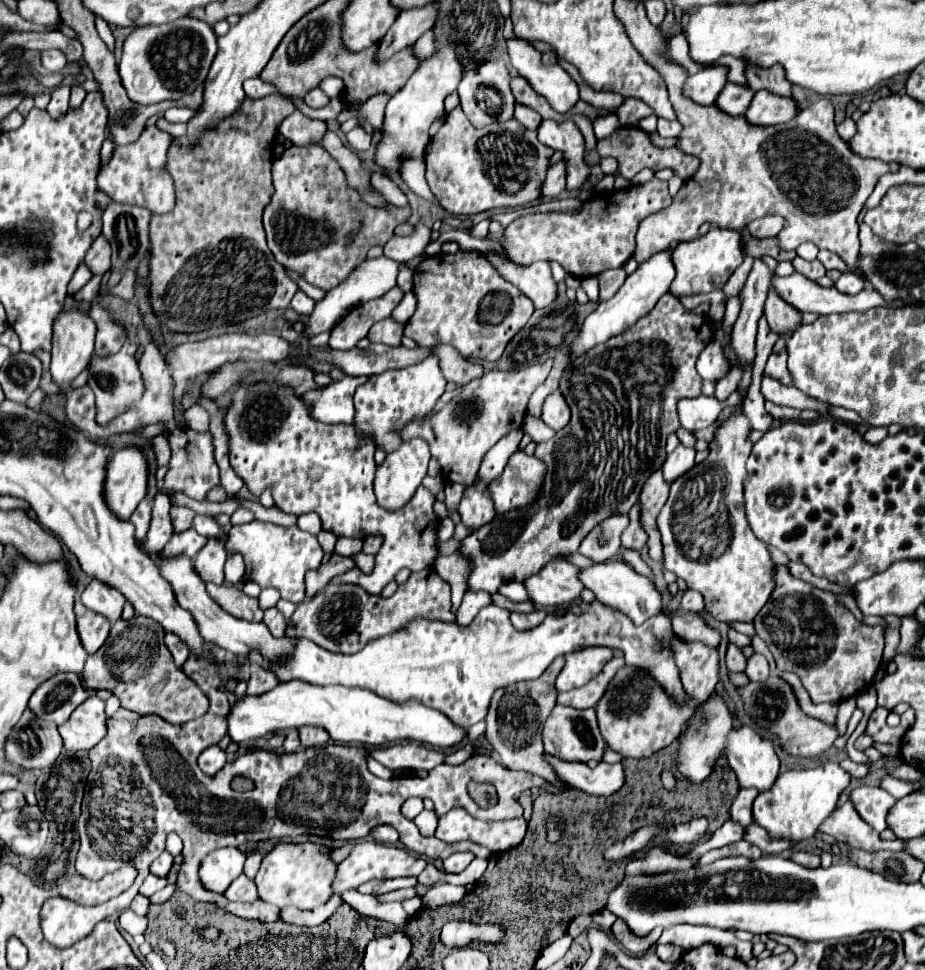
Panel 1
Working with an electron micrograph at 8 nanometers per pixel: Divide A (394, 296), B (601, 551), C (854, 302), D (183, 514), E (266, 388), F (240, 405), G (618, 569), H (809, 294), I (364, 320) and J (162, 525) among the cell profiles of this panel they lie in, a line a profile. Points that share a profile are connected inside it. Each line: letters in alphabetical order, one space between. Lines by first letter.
A I
B
C H
D
E F
G
J

